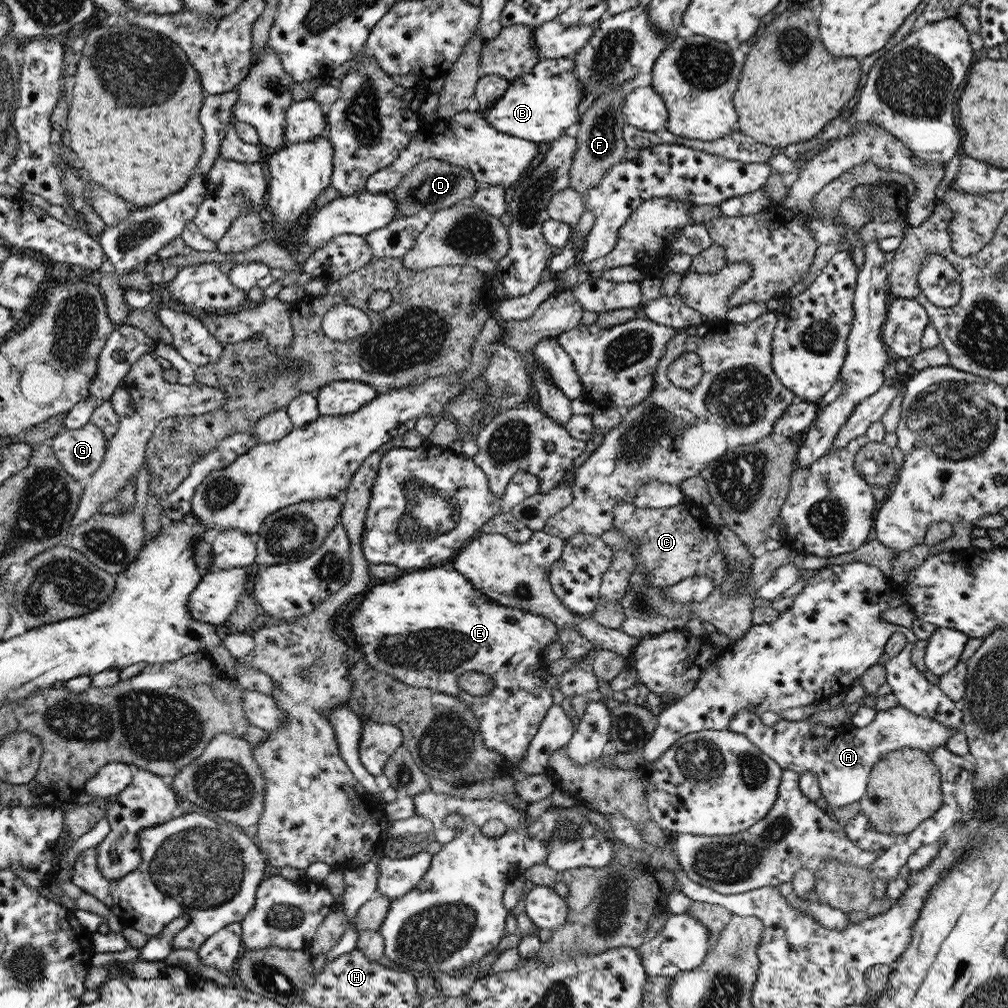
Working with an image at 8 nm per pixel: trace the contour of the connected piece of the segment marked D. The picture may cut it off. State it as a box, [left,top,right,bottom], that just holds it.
[387,158,478,216]

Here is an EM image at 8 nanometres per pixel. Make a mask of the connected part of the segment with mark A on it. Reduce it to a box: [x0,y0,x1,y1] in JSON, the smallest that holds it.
[729,706,955,808]

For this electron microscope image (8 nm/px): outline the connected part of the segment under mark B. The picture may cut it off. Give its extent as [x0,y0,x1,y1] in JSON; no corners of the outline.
[479,56,586,143]

